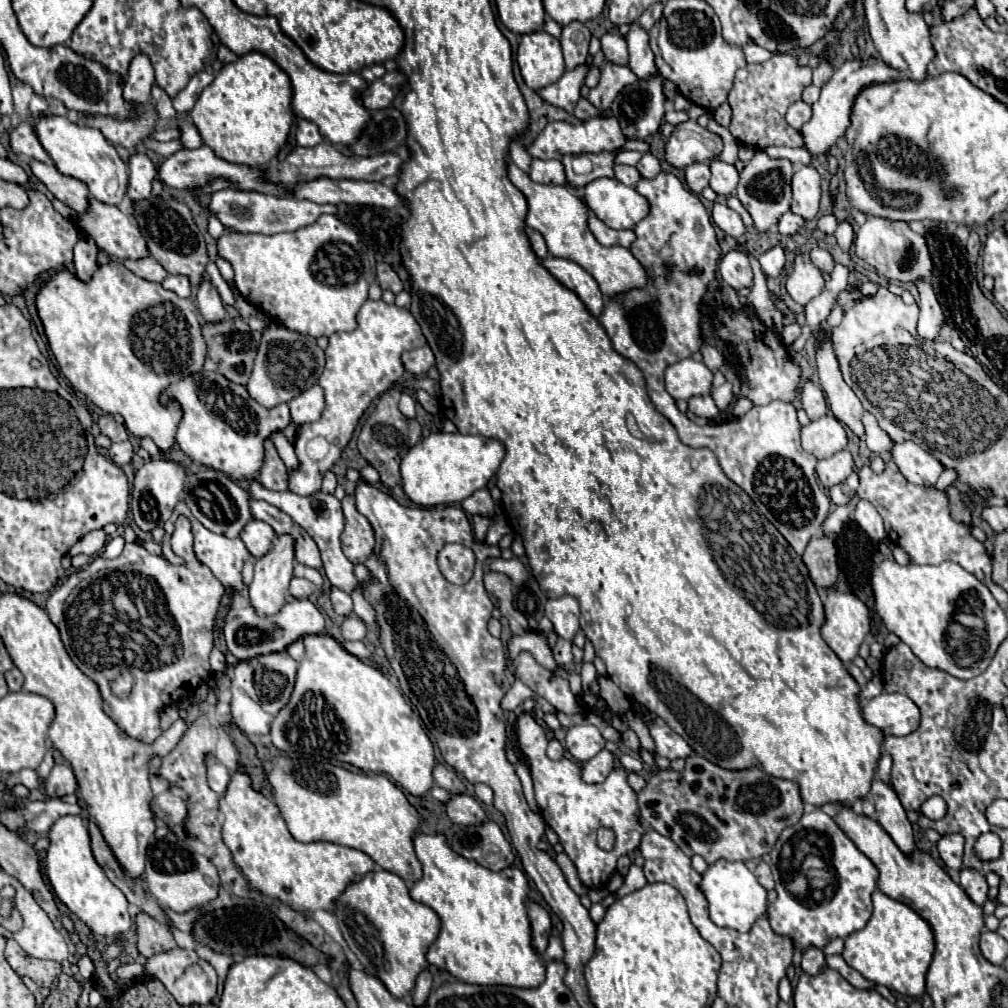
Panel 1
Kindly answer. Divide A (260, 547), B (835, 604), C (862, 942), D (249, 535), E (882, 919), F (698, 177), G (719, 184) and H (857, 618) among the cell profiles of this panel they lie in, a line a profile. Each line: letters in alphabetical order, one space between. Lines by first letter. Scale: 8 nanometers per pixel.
A D
B H
C E
F
G

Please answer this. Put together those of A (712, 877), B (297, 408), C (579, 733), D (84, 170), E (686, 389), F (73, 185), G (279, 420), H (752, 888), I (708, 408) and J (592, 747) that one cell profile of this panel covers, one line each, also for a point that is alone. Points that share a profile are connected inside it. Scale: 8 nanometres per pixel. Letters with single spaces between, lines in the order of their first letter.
A H
B
C J
D
E
F
G
I

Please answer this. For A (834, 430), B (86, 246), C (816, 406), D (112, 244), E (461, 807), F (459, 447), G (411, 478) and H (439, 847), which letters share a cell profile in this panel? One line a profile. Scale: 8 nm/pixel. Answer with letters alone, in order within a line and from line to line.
A
B
C
D
E
F G
H

